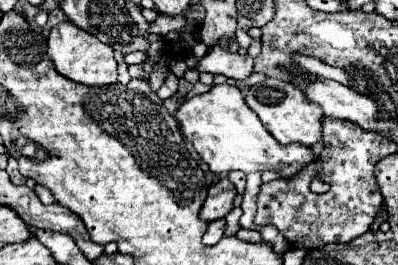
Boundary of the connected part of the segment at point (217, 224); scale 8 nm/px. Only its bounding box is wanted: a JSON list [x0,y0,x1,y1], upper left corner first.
[202,219,226,245]

